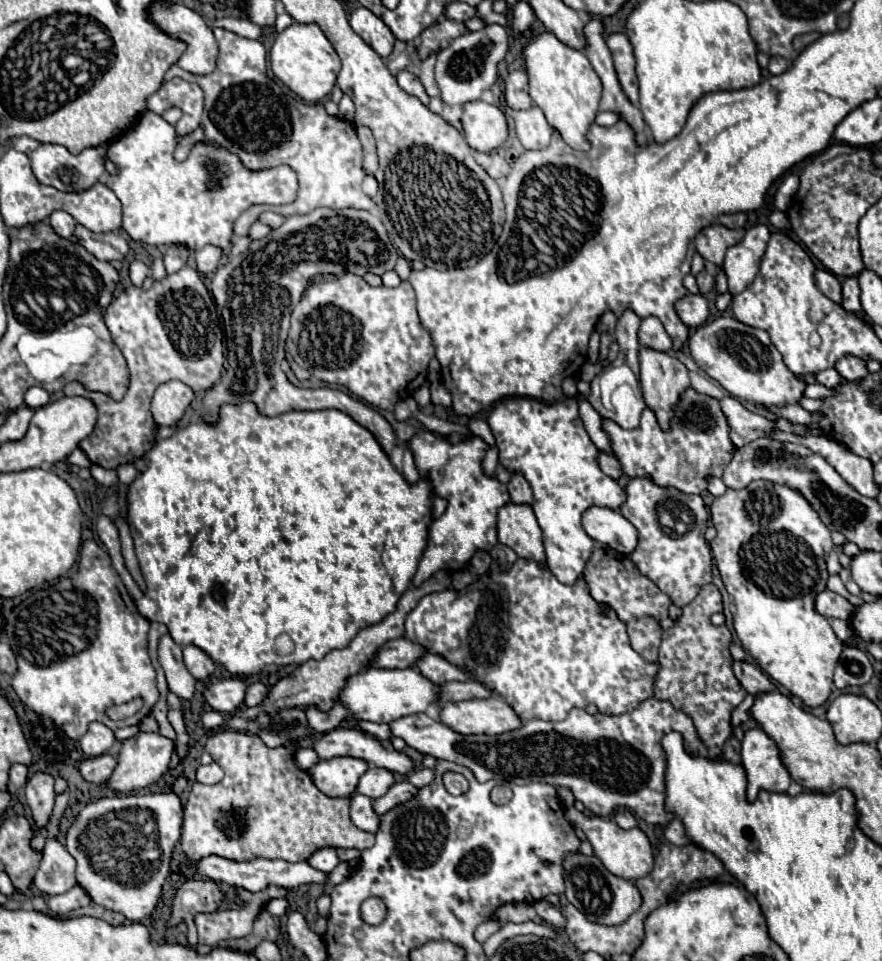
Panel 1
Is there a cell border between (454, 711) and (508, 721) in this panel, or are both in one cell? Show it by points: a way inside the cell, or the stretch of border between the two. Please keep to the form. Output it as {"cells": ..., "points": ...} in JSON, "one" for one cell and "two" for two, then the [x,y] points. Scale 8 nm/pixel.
{"cells":"one","points":[[482,723]]}

